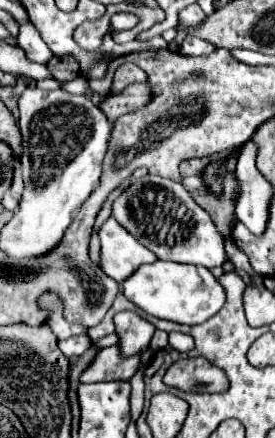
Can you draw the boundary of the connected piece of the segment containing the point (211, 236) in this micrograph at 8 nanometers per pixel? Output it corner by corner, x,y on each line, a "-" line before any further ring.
145,175
135,179
113,203
113,217
159,259
177,263
195,263
207,269
222,266
227,261
224,240
217,233
209,213
203,211
189,191
165,177

